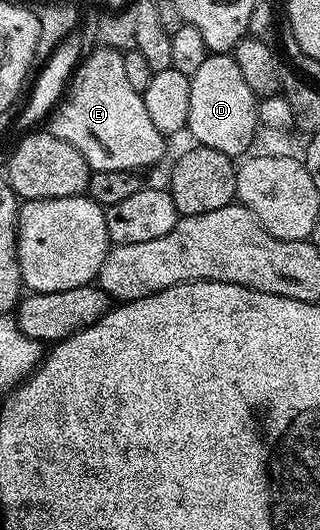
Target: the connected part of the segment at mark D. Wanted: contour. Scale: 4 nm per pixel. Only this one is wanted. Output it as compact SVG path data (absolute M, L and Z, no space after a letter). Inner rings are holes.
M209 53L206 61L202 61L198 73L190 78L192 84L187 130L192 131L196 138L193 140L199 146L218 149L218 153L243 156L254 139L258 96L252 92L250 85L246 85L246 77L242 77L242 69L238 69L235 58L228 53Z

